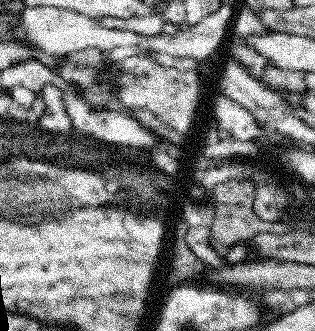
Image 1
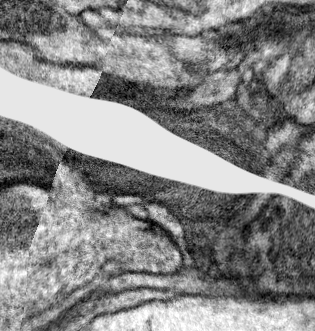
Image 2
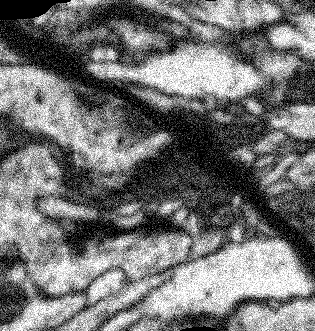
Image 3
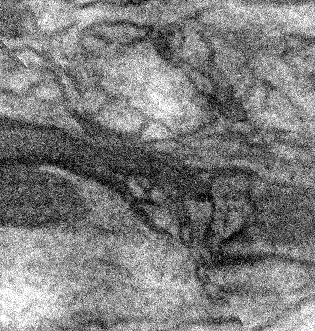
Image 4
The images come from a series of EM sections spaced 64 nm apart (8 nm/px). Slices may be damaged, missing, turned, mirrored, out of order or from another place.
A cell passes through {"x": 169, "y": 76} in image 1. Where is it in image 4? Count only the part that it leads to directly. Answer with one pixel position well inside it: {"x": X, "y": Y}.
{"x": 161, "y": 91}

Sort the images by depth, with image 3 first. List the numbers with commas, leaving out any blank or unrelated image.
3, 2, 4, 1

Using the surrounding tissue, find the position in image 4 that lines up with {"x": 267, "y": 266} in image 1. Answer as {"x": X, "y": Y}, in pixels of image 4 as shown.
{"x": 259, "y": 266}

